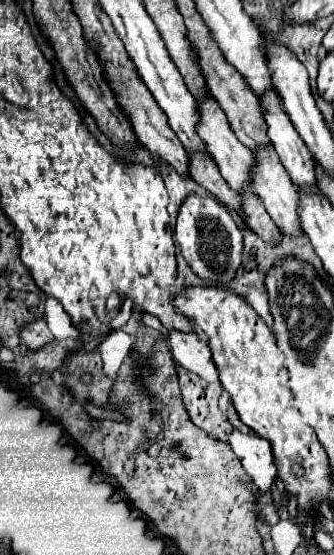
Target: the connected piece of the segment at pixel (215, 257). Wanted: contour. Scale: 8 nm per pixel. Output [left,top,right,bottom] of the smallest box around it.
[175,194,243,286]

